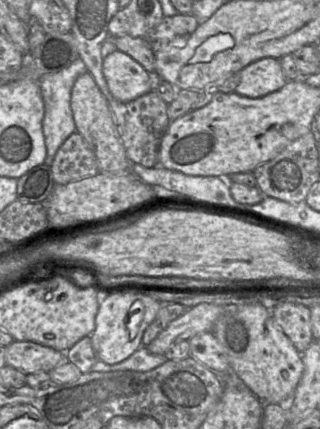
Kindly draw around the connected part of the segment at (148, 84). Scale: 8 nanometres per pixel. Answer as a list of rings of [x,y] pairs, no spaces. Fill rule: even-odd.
[[[116,50],[102,59],[102,72],[111,95],[119,102],[133,101],[154,90],[154,76],[129,55]]]

